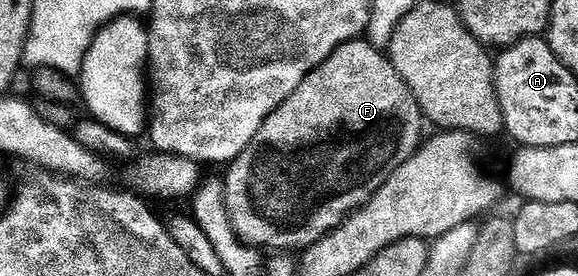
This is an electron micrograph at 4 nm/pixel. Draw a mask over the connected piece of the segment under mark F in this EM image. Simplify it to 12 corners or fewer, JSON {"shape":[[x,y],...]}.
{"shape":[[345,42],[228,163],[246,246],[315,244],[423,141],[388,57]]}

